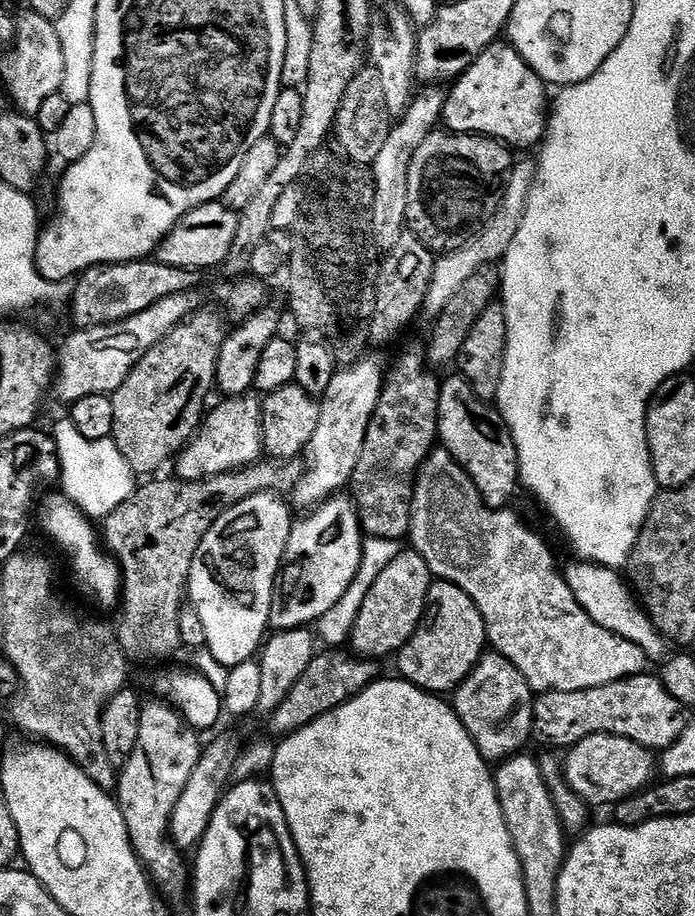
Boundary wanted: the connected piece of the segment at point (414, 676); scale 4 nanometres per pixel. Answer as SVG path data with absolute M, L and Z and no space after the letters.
M437 581L429 592L429 601L431 616L438 618L435 626L426 624L418 628L397 653L396 659L403 679L425 692L446 694L444 692L454 691L469 673L475 671L482 650L486 648L487 632L477 606L460 587Z

